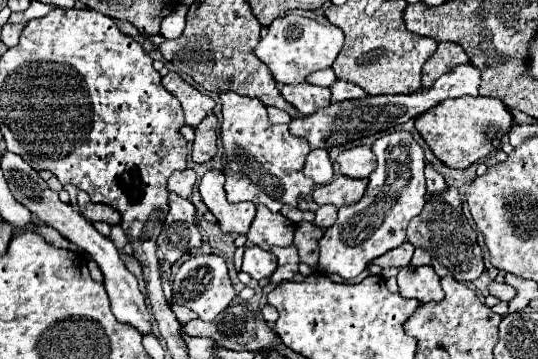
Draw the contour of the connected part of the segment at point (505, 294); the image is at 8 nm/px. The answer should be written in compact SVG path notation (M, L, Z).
M491 282L491 284L489 284L489 292L491 292L493 296L497 296L499 300L507 300L507 302L509 302L509 300L513 300L513 294L515 294L517 290L513 290L513 288L511 288L509 284L505 284L505 282L503 282L503 284Z

